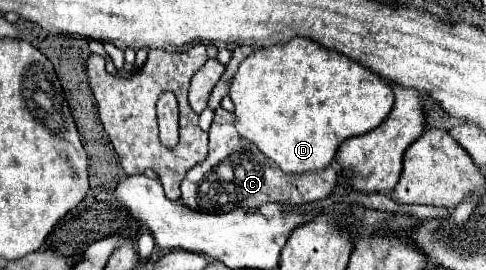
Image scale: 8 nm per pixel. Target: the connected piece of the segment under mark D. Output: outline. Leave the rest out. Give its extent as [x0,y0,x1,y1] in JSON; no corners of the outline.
[229,38,393,174]

